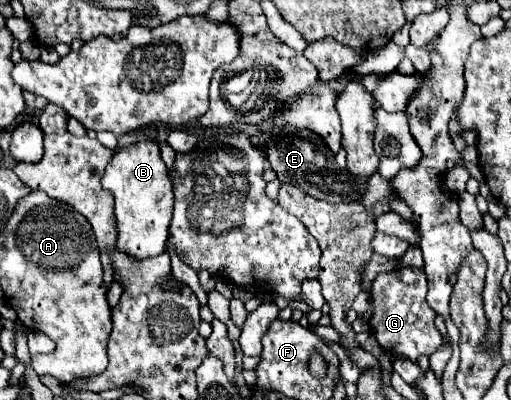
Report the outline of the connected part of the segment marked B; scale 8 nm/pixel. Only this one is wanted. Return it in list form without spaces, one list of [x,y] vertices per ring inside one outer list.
[[[142,141],[118,149],[106,167],[106,173],[102,177],[102,187],[114,195],[114,203],[116,203],[114,213],[116,213],[116,229],[118,229],[116,245],[120,247],[120,251],[136,259],[160,255],[168,243],[174,193],[172,193],[172,177],[168,175],[168,167],[160,157],[158,143]]]

